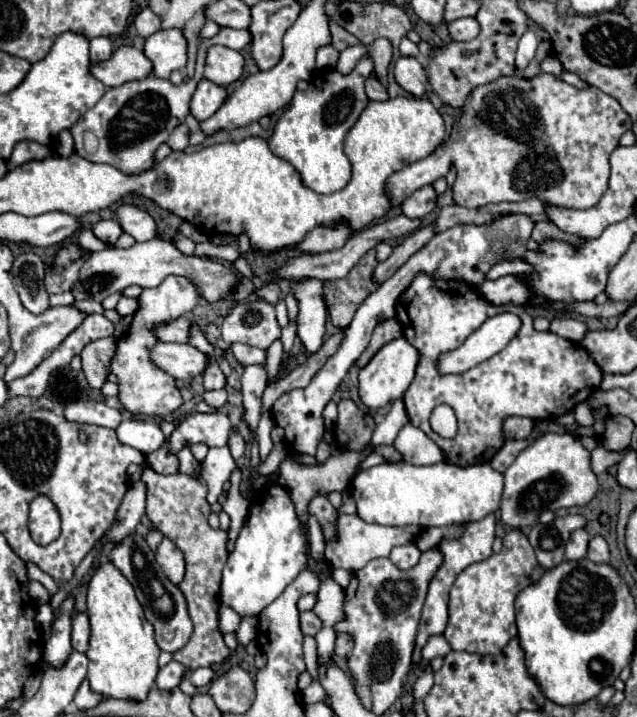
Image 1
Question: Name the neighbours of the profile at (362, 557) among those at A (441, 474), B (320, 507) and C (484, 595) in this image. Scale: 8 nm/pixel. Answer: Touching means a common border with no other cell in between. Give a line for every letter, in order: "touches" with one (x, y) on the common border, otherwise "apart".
A: touches (388, 524)
B: touches (334, 529)
C: apart

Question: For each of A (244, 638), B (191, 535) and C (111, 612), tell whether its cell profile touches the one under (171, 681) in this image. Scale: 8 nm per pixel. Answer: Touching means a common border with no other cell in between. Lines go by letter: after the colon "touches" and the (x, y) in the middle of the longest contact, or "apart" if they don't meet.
A: apart
B: touches (182, 665)
C: touches (155, 677)

